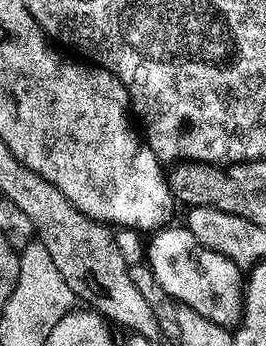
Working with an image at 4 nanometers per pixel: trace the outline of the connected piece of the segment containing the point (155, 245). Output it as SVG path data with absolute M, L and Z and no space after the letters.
M166 225L152 232L144 248L144 258L151 273L155 273L155 281L159 281L159 285L163 285L180 306L195 309L199 317L207 317L207 321L215 321L220 327L233 329L241 322L245 308L242 268L223 257L223 253L215 253L195 241L188 227Z

